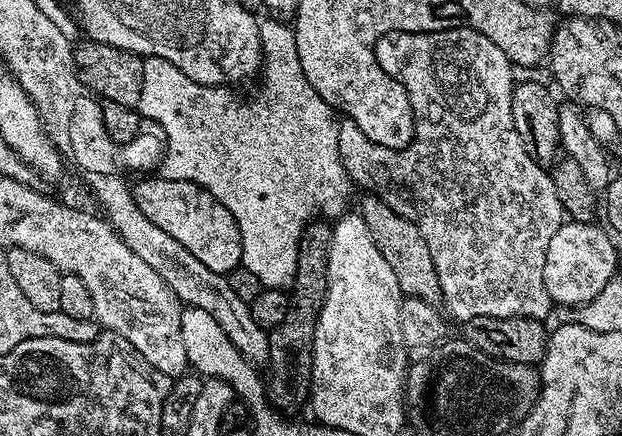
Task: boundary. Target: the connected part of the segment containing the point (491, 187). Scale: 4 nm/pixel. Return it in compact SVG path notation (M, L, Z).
M469 26L449 28L443 32L389 32L384 34L376 42L374 47L376 62L390 76L396 76L399 82L406 87L406 93L410 99L410 105L414 111L414 143L407 148L385 148L379 144L373 144L371 140L360 130L360 126L349 122L339 123L338 149L342 165L346 175L355 185L358 184L367 193L379 196L396 214L408 218L420 230L420 238L428 242L428 250L432 253L432 262L436 264L436 274L440 278L441 303L446 303L445 311L451 317L455 316L459 322L465 322L472 318L487 316L488 318L512 318L513 316L527 316L533 320L545 321L546 315L552 309L552 301L548 290L544 286L544 258L548 254L548 242L552 242L552 234L564 222L564 213L560 198L556 198L556 186L554 177L543 165L539 164L530 151L520 142L520 134L516 134L516 122L512 122L512 94L516 83L515 65L500 50L500 46L488 42L484 34Z

